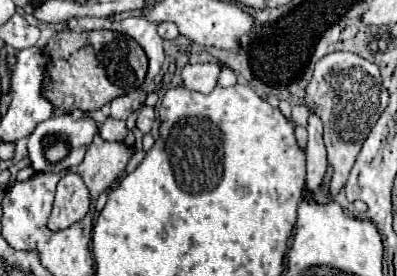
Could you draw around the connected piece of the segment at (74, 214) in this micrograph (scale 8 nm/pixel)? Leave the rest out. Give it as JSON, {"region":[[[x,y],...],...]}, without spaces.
{"region":[[[68,172],[56,188],[54,210],[48,220],[50,230],[64,230],[84,218],[90,208],[90,194],[78,174]]]}

